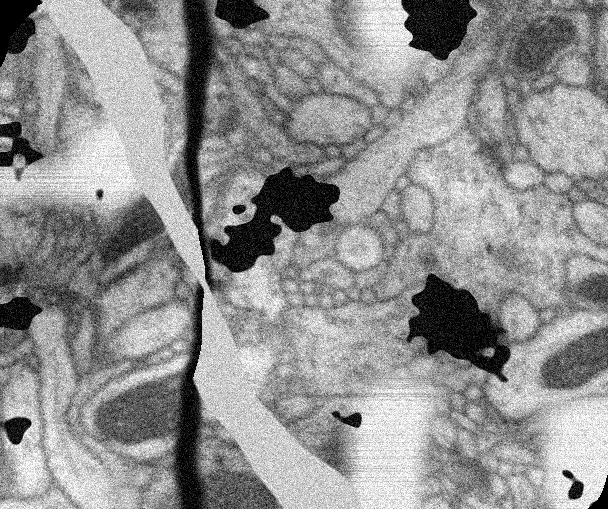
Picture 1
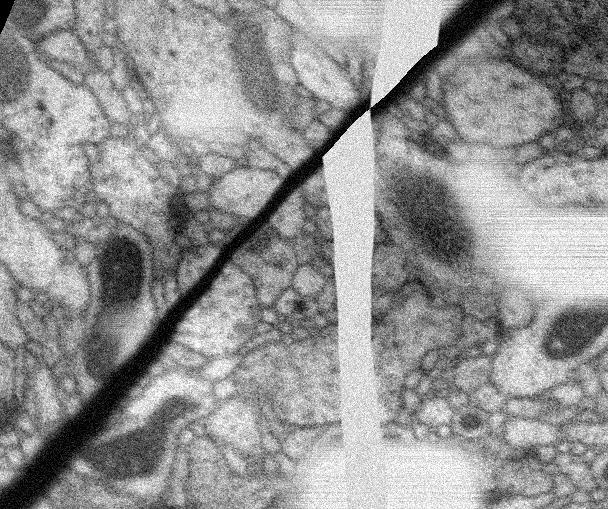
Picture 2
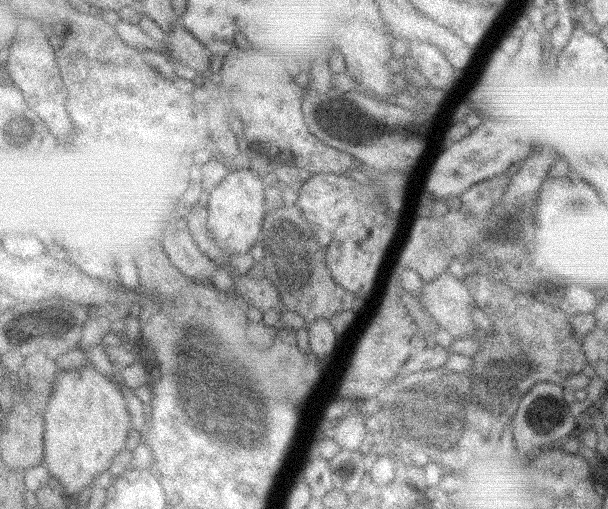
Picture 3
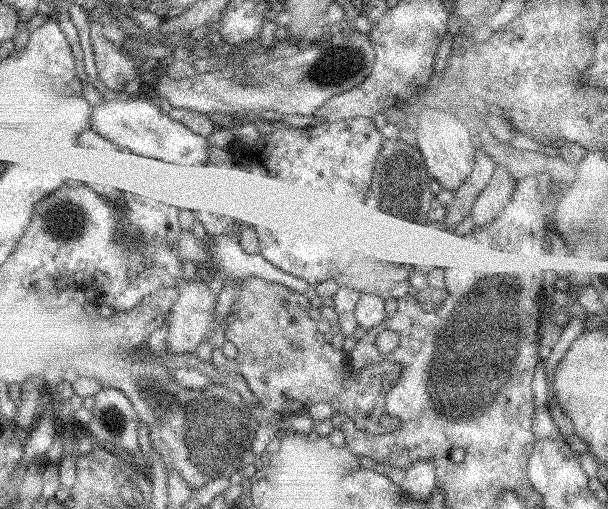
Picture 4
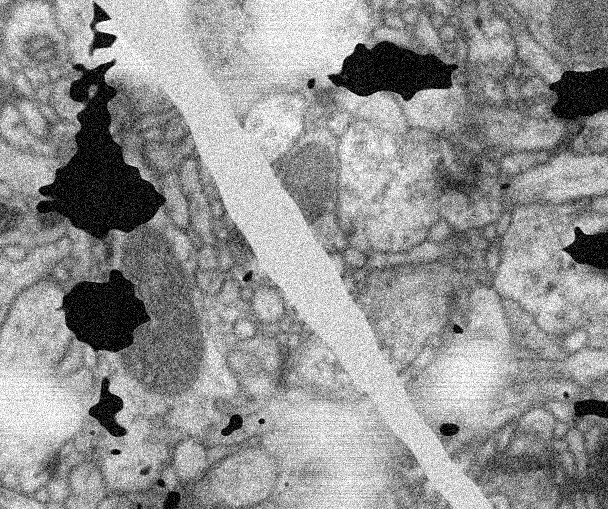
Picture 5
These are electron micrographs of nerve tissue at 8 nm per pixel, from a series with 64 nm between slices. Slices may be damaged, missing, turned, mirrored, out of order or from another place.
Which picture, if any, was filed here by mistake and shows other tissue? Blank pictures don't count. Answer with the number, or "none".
none

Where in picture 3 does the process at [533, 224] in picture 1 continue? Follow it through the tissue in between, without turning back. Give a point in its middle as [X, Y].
[204, 366]

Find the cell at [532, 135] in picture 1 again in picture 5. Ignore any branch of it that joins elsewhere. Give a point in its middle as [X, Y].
[38, 333]

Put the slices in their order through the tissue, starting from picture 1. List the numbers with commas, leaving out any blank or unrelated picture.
1, 2, 3, 4, 5

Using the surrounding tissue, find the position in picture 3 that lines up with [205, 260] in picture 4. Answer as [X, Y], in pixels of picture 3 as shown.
[436, 249]

